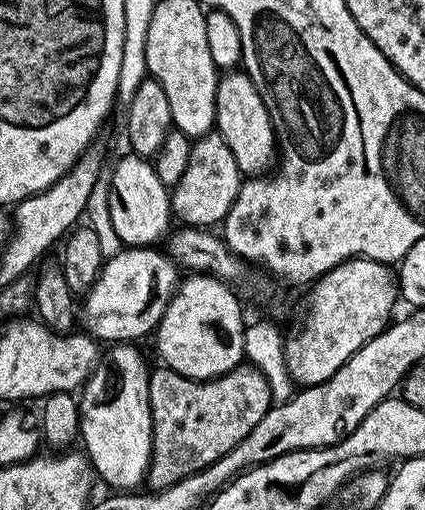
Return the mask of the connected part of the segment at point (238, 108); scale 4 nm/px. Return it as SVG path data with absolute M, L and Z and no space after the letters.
M229 70L218 79L215 110L216 131L220 132L223 142L231 146L231 154L235 154L235 166L239 166L242 177L266 175L279 156L277 135L273 132L273 123L267 114L267 106L263 106L259 90L255 90L251 78L244 71Z

